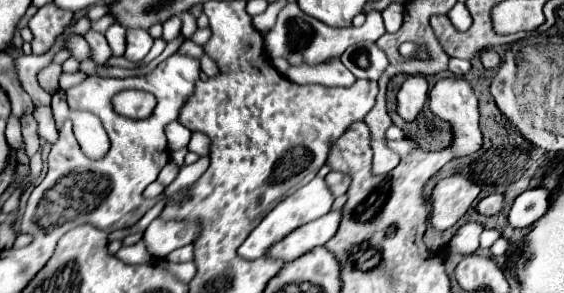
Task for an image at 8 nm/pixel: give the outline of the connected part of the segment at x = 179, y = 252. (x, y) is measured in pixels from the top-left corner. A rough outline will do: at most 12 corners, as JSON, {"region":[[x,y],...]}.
{"region":[[193,246],[173,250],[167,254],[169,262],[193,260]]}

